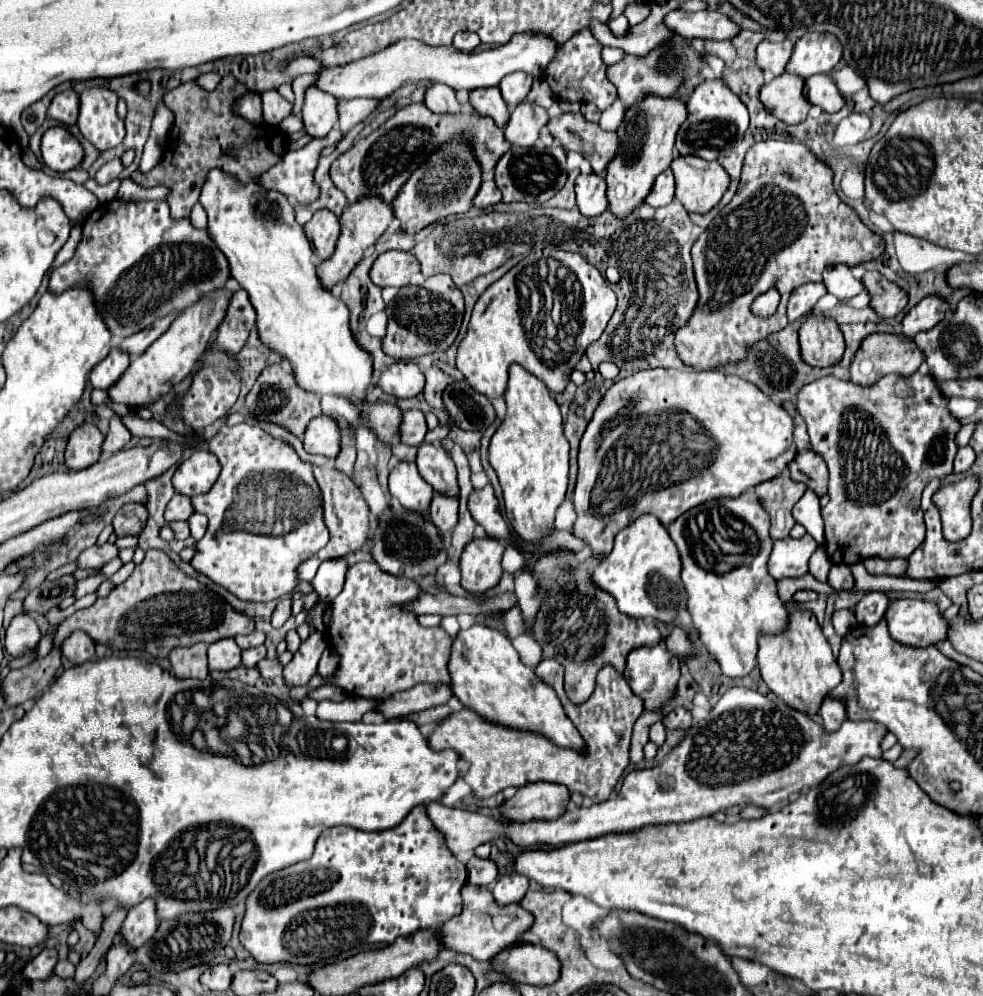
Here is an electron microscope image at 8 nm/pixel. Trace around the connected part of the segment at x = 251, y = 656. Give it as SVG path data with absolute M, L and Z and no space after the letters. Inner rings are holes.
M254 646L254 648L248 648L242 652L242 664L248 666L248 668L254 668L262 658L266 656L266 646Z

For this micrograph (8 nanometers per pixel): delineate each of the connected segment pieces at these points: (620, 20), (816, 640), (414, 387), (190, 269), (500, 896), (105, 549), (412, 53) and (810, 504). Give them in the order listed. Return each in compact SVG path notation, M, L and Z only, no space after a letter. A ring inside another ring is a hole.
M618 16L616 20L608 22L608 26L610 26L610 30L612 30L612 34L614 34L614 36L624 36L624 34L626 34L626 30L630 28L630 24L628 24L626 16Z
M798 610L790 614L786 634L778 634L774 638L762 636L758 650L758 668L762 672L762 680L766 682L766 686L780 700L784 700L784 704L808 716L818 714L822 700L842 680L842 672L836 664L830 644L824 638L814 614L808 610Z
M400 360L382 372L378 386L394 398L412 398L424 388L424 374L414 362Z
M112 200L104 202L94 210L82 230L82 242L76 248L72 260L62 264L50 274L50 290L64 292L76 284L90 284L96 306L114 336L130 336L142 330L142 326L150 326L154 318L162 314L170 314L170 310L184 310L198 302L204 294L222 288L230 278L230 268L226 266L226 258L222 252L210 242L206 230L196 230L190 222L174 222L170 218L168 206L164 200L144 200L144 202L122 202Z
M504 874L502 878L498 878L496 886L494 886L494 898L500 906L506 906L506 904L514 904L514 902L520 902L524 898L528 890L528 878L522 876L522 874Z
M102 544L102 546L92 546L92 548L86 548L78 562L80 562L80 568L102 568L106 562L119 556L119 549L115 544Z
M518 34L514 42L508 42L506 46L490 48L484 52L462 52L454 46L428 46L418 40L400 40L372 56L326 68L320 74L318 88L326 90L328 94L334 94L336 98L374 98L384 100L392 96L396 90L400 90L406 84L416 84L420 80L432 80L442 82L450 86L452 90L474 90L474 88L488 88L498 86L500 80L506 74L512 72L528 72L532 76L542 74L542 70L548 66L550 58L554 58L556 42L550 42L550 38L536 38L528 34Z
M810 490L804 492L804 496L796 502L792 508L792 516L798 524L802 524L818 544L824 544L824 522L820 520L820 502L816 494L810 494Z

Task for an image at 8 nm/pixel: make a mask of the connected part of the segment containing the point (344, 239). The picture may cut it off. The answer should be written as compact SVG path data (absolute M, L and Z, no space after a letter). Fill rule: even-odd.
M364 198L362 202L354 202L354 206L350 206L340 216L342 234L340 234L340 238L336 242L336 252L328 260L318 264L318 278L320 278L322 286L332 290L338 282L346 280L346 276L350 276L350 272L362 260L364 250L374 246L374 242L388 230L392 220L394 220L394 214L390 214L390 206L384 204L384 202L378 202L378 198Z

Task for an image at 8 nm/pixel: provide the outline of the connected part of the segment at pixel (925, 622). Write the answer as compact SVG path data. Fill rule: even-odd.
M900 598L890 602L884 618L888 622L890 636L904 646L928 648L948 640L950 624L942 618L934 602Z

